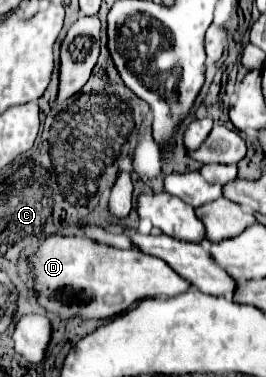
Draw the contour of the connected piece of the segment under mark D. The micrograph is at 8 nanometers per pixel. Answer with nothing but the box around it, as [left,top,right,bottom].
[28,235,190,319]

